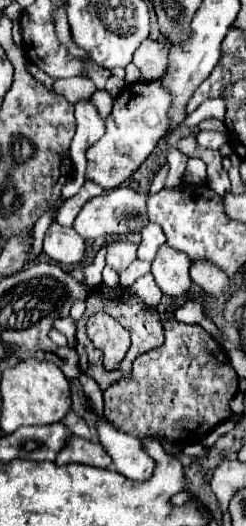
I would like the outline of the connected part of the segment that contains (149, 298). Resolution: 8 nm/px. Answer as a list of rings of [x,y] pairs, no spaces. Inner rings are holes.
[[[150,273],[142,275],[132,287],[130,287],[132,295],[140,297],[148,307],[158,307],[158,303],[162,301],[162,293],[158,289],[158,285],[154,283],[154,277]]]

